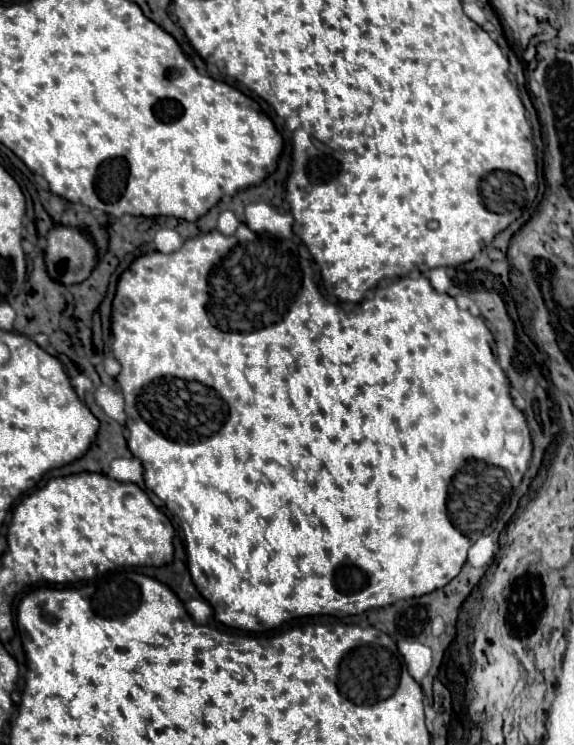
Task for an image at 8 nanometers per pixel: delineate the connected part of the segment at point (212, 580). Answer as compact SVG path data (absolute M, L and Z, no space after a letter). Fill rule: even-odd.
M241 223L235 233L237 235L229 235L229 237L219 233L219 231L205 233L205 235L199 235L199 237L185 241L185 245L175 253L167 253L167 255L165 253L151 253L151 255L135 259L135 263L121 275L121 279L117 283L117 293L113 299L113 315L111 315L111 331L115 337L113 355L121 363L121 373L117 375L117 383L119 383L123 397L125 397L125 413L127 413L127 429L129 429L127 445L129 445L131 453L137 459L141 459L141 463L143 463L143 469L145 469L143 477L145 477L147 489L153 491L159 499L163 499L167 509L181 519L181 527L185 531L185 541L187 541L187 557L189 557L189 571L191 571L193 583L197 585L197 589L205 597L205 601L213 607L215 619L219 623L235 627L235 629L243 629L243 631L257 631L257 619L259 619L261 633L272 633L275 627L279 627L281 623L296 617L316 616L321 615L321 613L323 615L335 615L335 613L357 615L357 613L363 613L363 611L373 609L373 607L391 605L397 599L421 597L421 595L427 595L439 587L445 587L461 571L463 563L467 561L467 551L473 545L473 541L477 541L485 533L485 529L493 523L493 519L499 515L503 503L509 499L509 493L513 491L513 479L523 477L523 473L527 471L529 459L531 459L531 441L529 441L529 427L527 427L525 415L513 403L509 379L493 355L493 343L495 341L493 341L493 335L487 329L483 317L475 317L467 309L459 309L455 299L451 295L437 293L425 275L393 279L391 283L377 287L373 297L363 299L359 303L327 301L315 283L313 257L311 257L309 249L299 239L283 239L283 237L271 235L271 245L269 245L269 233L255 233L245 223ZM507 423L509 423L509 429L519 427L525 433L525 447L519 455L511 455L505 449L503 439L505 439Z

